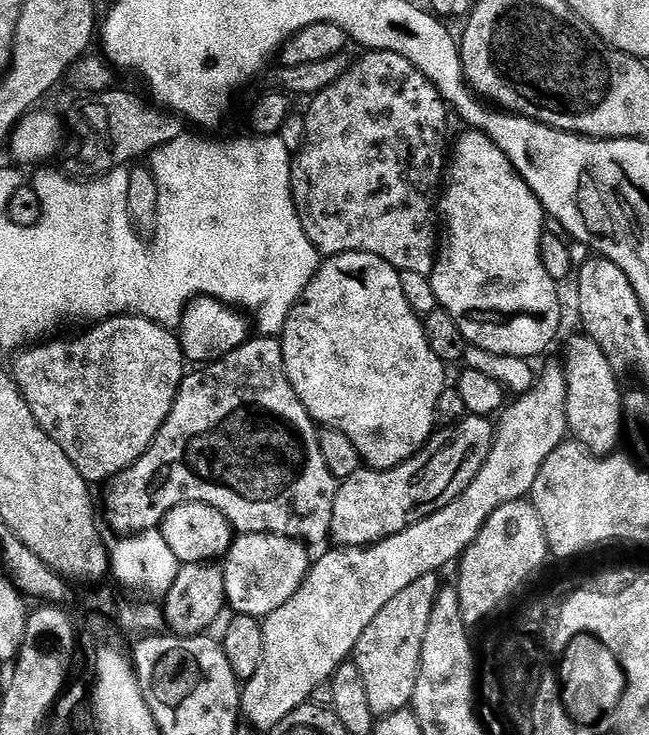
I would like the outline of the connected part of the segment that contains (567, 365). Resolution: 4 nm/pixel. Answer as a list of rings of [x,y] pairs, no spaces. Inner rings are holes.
[[[577,334],[569,338],[568,345],[564,348],[564,364],[562,363],[564,381],[568,383],[566,386],[568,430],[571,439],[583,448],[587,448],[594,456],[613,455],[619,449],[616,447],[620,444],[620,431],[623,433],[626,428],[622,408],[622,385],[620,386],[616,381],[615,370],[617,371],[613,361],[608,360],[606,354],[602,354],[600,347],[589,336]]]

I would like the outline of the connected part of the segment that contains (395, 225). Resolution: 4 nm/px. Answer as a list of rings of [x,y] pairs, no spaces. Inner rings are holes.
[[[368,50],[363,55],[361,60],[359,57],[353,62],[350,70],[346,70],[346,74],[342,74],[342,78],[338,78],[338,82],[326,86],[326,90],[311,97],[309,104],[312,105],[309,106],[308,112],[303,113],[306,126],[304,145],[301,146],[299,152],[295,153],[292,162],[292,197],[298,210],[298,218],[302,222],[302,230],[306,230],[306,238],[310,238],[310,242],[316,247],[321,257],[337,256],[343,252],[365,252],[390,262],[390,266],[394,266],[399,273],[409,271],[431,277],[438,255],[438,240],[436,244],[438,189],[446,176],[446,145],[449,143],[450,109],[440,96],[440,91],[406,58],[402,58],[402,54]]]

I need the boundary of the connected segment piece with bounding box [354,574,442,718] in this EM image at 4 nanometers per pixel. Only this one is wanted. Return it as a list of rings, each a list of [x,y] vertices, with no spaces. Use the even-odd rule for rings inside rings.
[[[436,574],[423,576],[418,578],[418,582],[406,586],[402,594],[394,594],[394,598],[378,610],[378,618],[366,626],[362,638],[358,638],[354,663],[358,666],[358,674],[362,674],[362,686],[366,686],[366,698],[370,701],[373,717],[402,710],[412,703],[426,626],[430,626],[432,608],[442,591],[440,578]]]

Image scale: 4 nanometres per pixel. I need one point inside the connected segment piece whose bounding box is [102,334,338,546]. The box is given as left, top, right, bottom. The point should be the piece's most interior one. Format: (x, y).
(237, 438)

